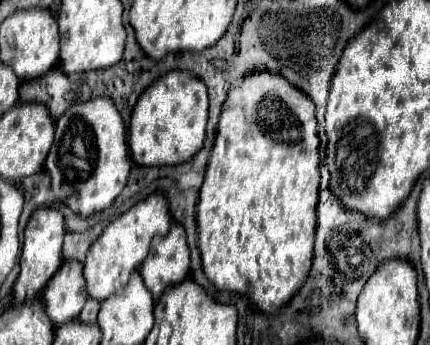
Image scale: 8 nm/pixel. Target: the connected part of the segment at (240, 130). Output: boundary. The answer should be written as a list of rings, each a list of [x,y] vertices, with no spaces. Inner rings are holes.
[[[256,72],[250,74],[228,92],[228,100],[224,102],[224,110],[218,122],[218,132],[216,132],[216,142],[210,152],[208,168],[206,168],[206,178],[200,190],[198,206],[196,206],[196,222],[198,222],[198,248],[202,254],[202,268],[208,280],[218,288],[226,292],[238,292],[242,296],[248,296],[262,312],[278,312],[282,306],[286,306],[292,296],[302,288],[306,282],[310,268],[312,268],[312,258],[314,258],[314,234],[316,234],[316,204],[318,204],[318,182],[320,182],[320,156],[318,156],[318,124],[314,116],[316,108],[314,102],[300,90],[294,90],[286,78],[280,78],[280,74],[270,74],[270,72]]]

